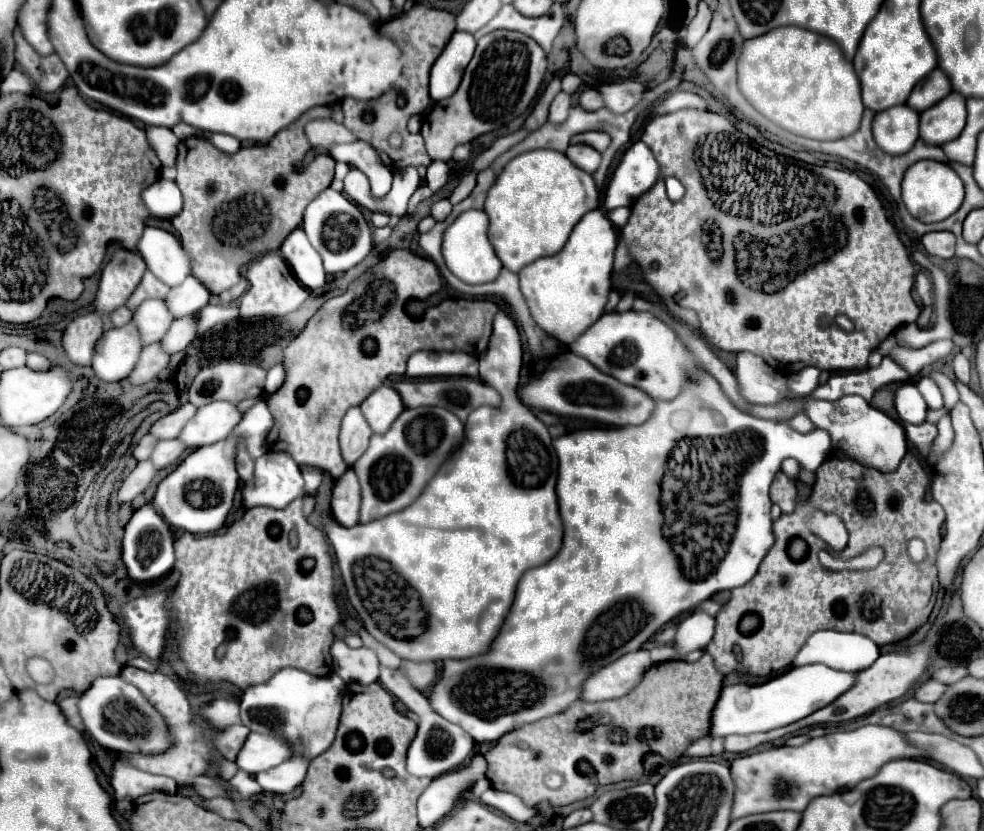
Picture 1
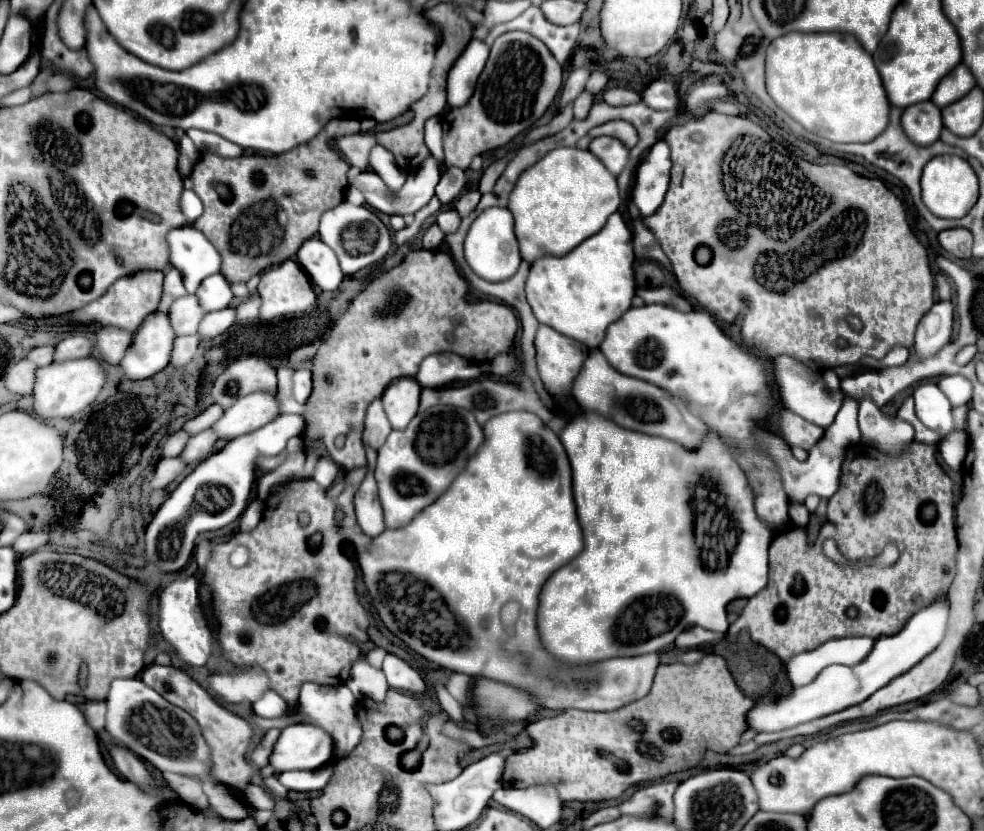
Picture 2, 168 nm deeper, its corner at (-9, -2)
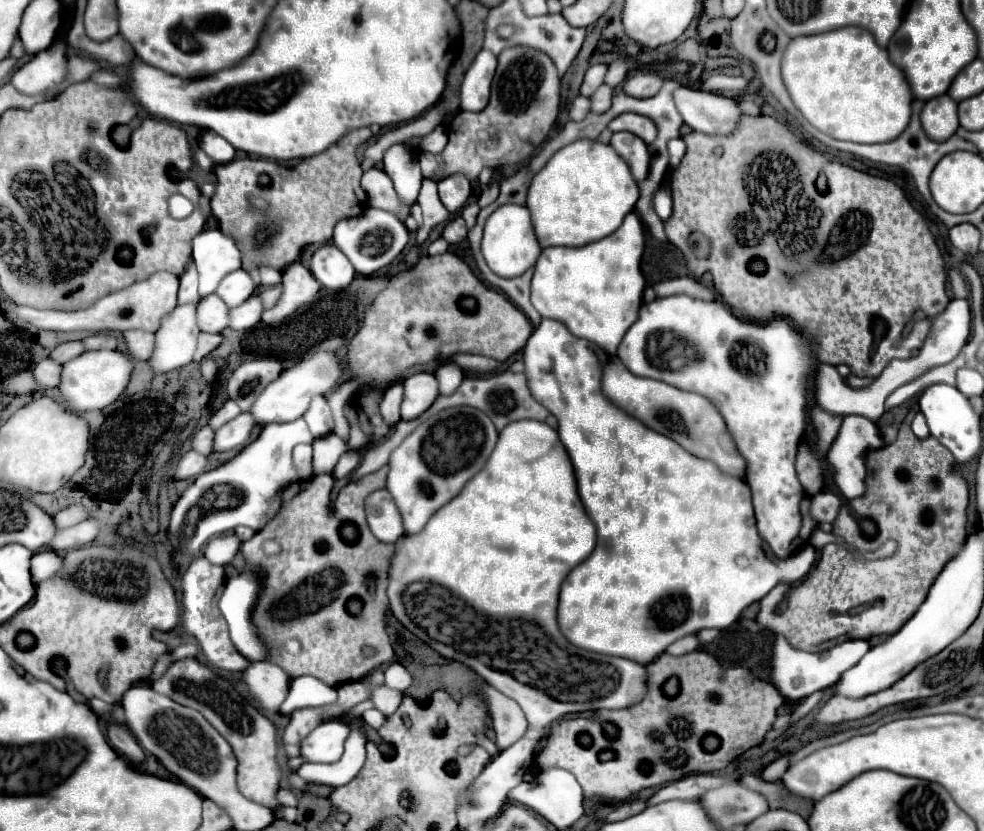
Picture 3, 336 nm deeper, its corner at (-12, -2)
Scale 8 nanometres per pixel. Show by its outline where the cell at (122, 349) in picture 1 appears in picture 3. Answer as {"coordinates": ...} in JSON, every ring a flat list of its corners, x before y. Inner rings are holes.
{"coordinates":[[195,304,177,306,155,332,155,348,147,360,149,368,155,374,165,374,189,364,197,348,197,334]]}

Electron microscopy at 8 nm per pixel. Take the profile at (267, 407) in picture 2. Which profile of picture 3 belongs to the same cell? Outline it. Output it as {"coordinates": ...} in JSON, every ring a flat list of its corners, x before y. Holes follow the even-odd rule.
{"coordinates":[[317,352,311,360,303,360,297,366,285,370,275,382,271,382,267,386,267,390,263,390,263,394,259,394,259,398,255,400,255,404,251,406,251,410,247,410,255,422,259,426,267,426,271,422,291,422,297,420,305,414,311,398,315,394,327,394,331,392,341,378,341,368,337,358,331,352]]}

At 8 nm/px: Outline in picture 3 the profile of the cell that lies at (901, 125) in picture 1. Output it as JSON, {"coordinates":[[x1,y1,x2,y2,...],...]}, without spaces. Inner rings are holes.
{"coordinates":[[947,94,929,100,921,110,921,126,925,134,935,142,945,142,951,138,959,126,957,120,957,102]]}

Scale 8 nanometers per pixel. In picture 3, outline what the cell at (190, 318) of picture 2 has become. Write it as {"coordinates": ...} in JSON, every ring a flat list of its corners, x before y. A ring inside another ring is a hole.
{"coordinates":[[209,294,209,296,201,298,199,306,197,306,199,330,211,332,211,334,223,332,227,328,227,312,229,312,229,308,221,302,219,296]]}

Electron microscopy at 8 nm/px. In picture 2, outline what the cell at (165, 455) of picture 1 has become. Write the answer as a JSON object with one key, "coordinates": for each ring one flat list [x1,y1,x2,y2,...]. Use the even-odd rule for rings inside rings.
{"coordinates":[[205,430,190,438,186,450,180,458,184,458,188,464,197,464,212,455,212,448,216,444,216,434,212,430]]}

